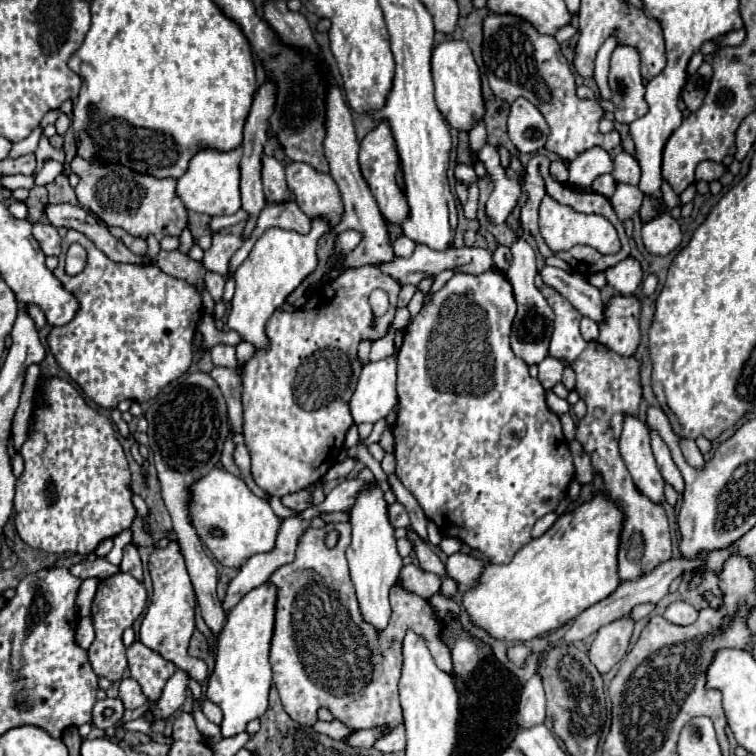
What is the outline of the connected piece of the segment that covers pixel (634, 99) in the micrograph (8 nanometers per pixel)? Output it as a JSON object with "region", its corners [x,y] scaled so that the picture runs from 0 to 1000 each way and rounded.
{"region":[[[827,57],[813,62],[803,104],[808,134],[816,139],[813,157],[819,163],[835,163],[856,149],[856,136],[851,131],[853,112],[848,102],[848,81],[840,62]]]}

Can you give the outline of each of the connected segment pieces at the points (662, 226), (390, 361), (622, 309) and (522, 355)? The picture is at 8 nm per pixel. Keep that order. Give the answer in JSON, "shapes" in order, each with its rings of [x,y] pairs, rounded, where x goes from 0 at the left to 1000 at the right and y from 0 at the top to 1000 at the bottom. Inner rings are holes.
{"shapes":[[[[872,269],[869,284],[858,295],[851,295],[851,321],[866,337],[882,337],[901,321],[898,295],[888,287],[880,269]]],[[[515,470],[504,478],[485,480],[475,499],[472,515],[464,528],[464,549],[470,560],[496,560],[525,536],[522,517],[525,472]]],[[[811,390],[800,403],[790,451],[824,472],[840,470],[848,454],[845,417],[848,401],[840,390]]],[[[684,316],[676,327],[676,335],[679,335],[679,351],[671,358],[671,369],[676,372],[679,388],[684,396],[684,417],[681,417],[679,438],[676,438],[676,462],[697,483],[710,483],[726,470],[724,462],[726,462],[734,417],[731,417],[731,409],[726,406],[726,401],[721,398],[718,388],[708,380],[708,364],[710,364],[708,332],[692,316]]]]}

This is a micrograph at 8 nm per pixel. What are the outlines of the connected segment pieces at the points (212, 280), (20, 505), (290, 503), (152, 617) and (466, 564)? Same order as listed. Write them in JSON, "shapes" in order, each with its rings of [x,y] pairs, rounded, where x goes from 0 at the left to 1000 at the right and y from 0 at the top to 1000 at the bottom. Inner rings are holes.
{"shapes":[[[[274,361],[274,369],[271,369],[271,377],[279,388],[279,393],[284,398],[292,398],[295,393],[295,377],[298,377],[298,369],[292,364],[284,364],[284,361]]],[[[67,499],[60,504],[57,515],[65,538],[54,538],[46,544],[46,573],[38,575],[28,591],[33,623],[20,642],[20,697],[25,710],[46,726],[70,731],[97,729],[115,734],[123,731],[136,713],[147,713],[163,700],[171,700],[179,687],[171,612],[144,552],[118,538],[94,507]],[[134,668],[147,668],[147,676],[139,676],[139,671]],[[86,671],[91,671],[91,676],[81,681],[81,673]]],[[[411,642],[411,644],[406,644],[406,647],[398,647],[398,649],[393,649],[393,652],[377,655],[372,663],[374,663],[374,668],[377,668],[377,671],[382,671],[382,673],[401,676],[403,671],[409,671],[409,668],[411,668],[411,663],[409,663],[409,649],[411,649],[411,647],[414,647],[414,642]]],[[[226,716],[218,726],[205,724],[205,729],[197,737],[197,758],[202,766],[202,790],[200,790],[197,806],[189,816],[184,845],[194,856],[210,861],[218,872],[229,874],[237,885],[250,890],[253,898],[258,898],[261,903],[269,903],[276,893],[274,877],[269,872],[250,869],[250,864],[247,864],[250,845],[258,835],[258,800],[261,800],[261,795],[258,795],[255,771],[247,761],[239,724],[234,716]]],[[[599,731],[591,737],[589,747],[591,747],[594,763],[599,763],[602,769],[607,769],[618,776],[628,776],[634,771],[636,755],[642,755],[642,750],[644,750],[644,742],[628,739],[615,731]]]]}

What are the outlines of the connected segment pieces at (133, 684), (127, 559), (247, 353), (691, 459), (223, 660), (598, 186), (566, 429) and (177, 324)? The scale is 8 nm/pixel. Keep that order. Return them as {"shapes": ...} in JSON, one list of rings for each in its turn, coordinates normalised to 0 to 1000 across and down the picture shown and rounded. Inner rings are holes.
{"shapes":[[[[168,896],[168,898],[160,901],[157,925],[163,927],[165,938],[181,938],[181,935],[187,935],[187,933],[194,930],[194,925],[192,925],[192,919],[187,914],[187,906],[179,898],[173,898],[173,896]]],[[[171,718],[171,721],[163,726],[163,742],[160,742],[157,753],[165,755],[165,758],[173,758],[179,766],[189,769],[189,747],[187,747],[181,724],[179,724],[176,718]]],[[[325,451],[317,452],[312,458],[312,471],[315,475],[316,485],[323,484],[324,480],[333,474],[337,464],[339,464],[339,462],[337,462],[337,459],[335,459],[335,456],[332,456],[332,454],[328,454]]],[[[901,581],[901,583],[898,583],[898,589],[901,589],[901,597],[903,597],[906,610],[909,610],[914,618],[919,618],[919,620],[933,618],[930,599],[927,599],[927,597],[925,597],[925,591],[919,589],[919,583],[914,583],[914,581]]],[[[351,771],[329,782],[300,813],[300,824],[287,848],[287,872],[282,893],[274,901],[274,925],[287,930],[295,940],[292,972],[311,975],[324,967],[332,951],[351,943],[356,911],[361,906],[361,888],[356,877],[356,856],[361,845],[361,824],[366,808],[366,776]]],[[[803,229],[803,231],[795,231],[795,234],[790,234],[787,239],[784,239],[784,253],[787,255],[795,255],[795,258],[800,258],[800,261],[808,261],[811,258],[811,253],[813,253],[813,237],[811,237],[811,231],[808,229]]],[[[754,546],[741,550],[741,557],[746,573],[747,583],[754,585],[761,581],[762,560]]],[[[89,306],[89,311],[83,313],[83,332],[78,337],[78,351],[70,361],[89,385],[97,385],[102,390],[107,406],[94,427],[83,433],[70,433],[62,454],[81,488],[86,488],[91,499],[110,515],[110,520],[120,525],[128,536],[147,541],[163,528],[176,528],[184,533],[197,530],[208,525],[221,507],[226,507],[250,488],[255,475],[255,443],[269,417],[266,390],[255,377],[218,364],[205,351],[184,353],[152,348],[104,306]],[[91,321],[104,321],[115,332],[115,351],[104,364],[86,361],[86,335]]]]}

